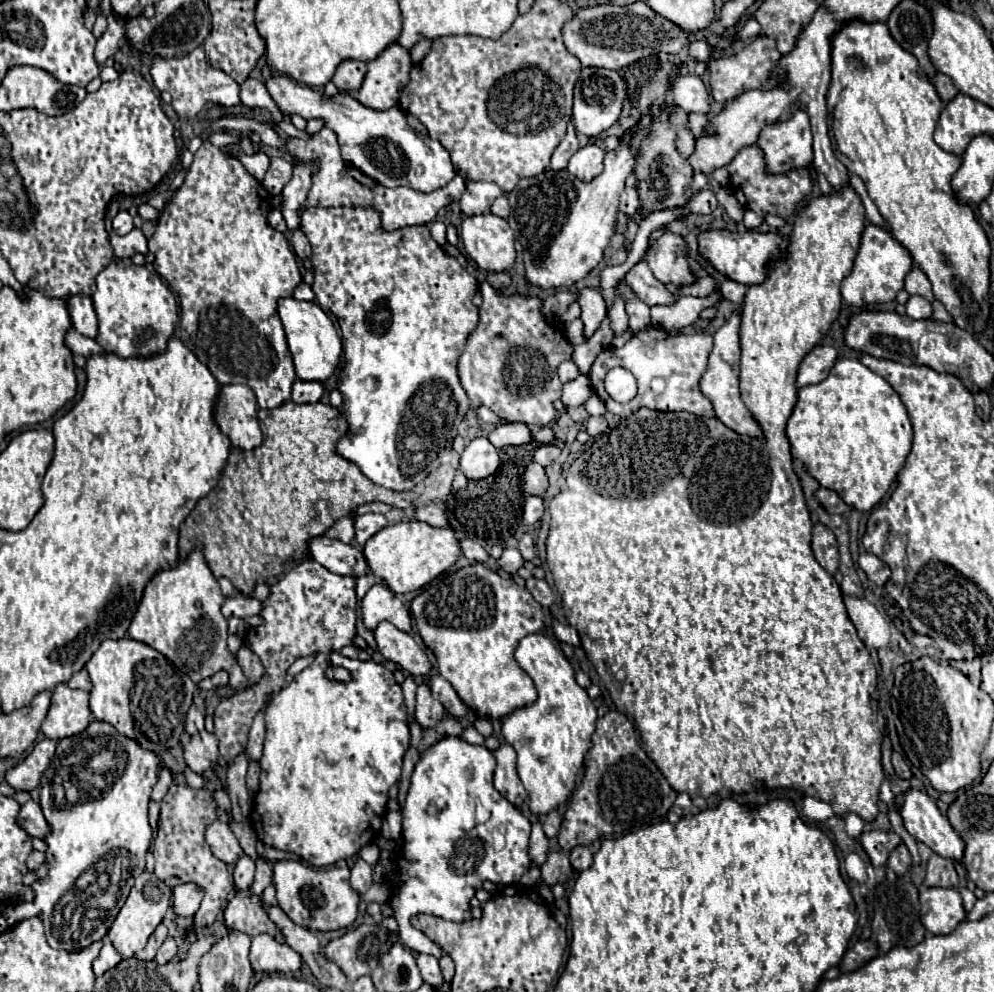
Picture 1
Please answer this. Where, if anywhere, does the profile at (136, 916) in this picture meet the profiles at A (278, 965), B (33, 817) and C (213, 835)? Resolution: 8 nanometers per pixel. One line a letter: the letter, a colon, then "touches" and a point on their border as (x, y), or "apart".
A: apart
B: apart
C: apart

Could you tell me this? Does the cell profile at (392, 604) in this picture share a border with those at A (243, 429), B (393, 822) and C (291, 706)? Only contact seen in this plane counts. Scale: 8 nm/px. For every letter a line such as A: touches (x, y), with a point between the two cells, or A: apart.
A: apart
B: apart
C: apart

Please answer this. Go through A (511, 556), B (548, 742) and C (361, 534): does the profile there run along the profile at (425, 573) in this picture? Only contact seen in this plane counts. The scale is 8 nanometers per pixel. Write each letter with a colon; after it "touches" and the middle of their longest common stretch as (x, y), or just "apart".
A: apart
B: apart
C: touches (374, 534)

